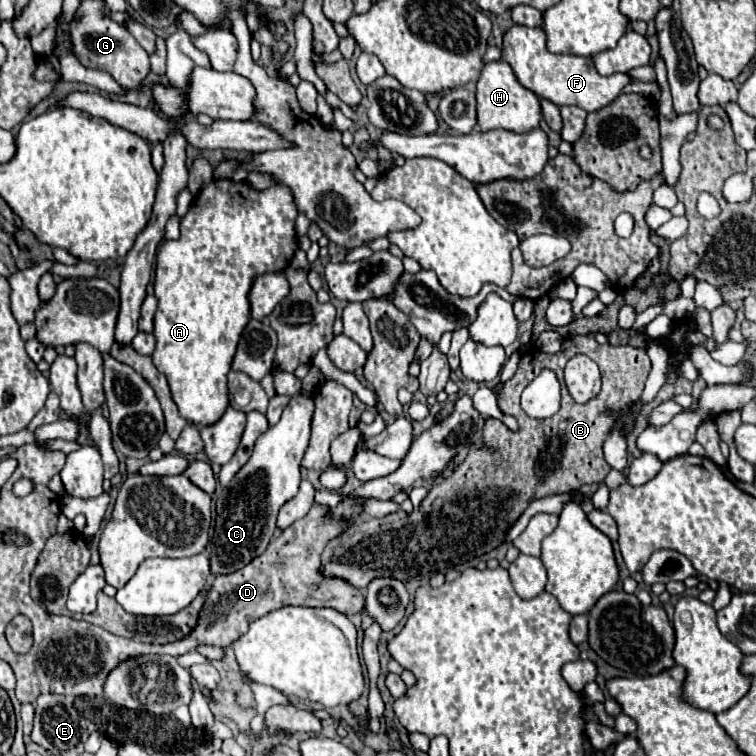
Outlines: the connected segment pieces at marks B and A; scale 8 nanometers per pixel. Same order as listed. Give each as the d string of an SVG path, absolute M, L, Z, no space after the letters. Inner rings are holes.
M592 332L564 338L562 348L556 354L546 354L538 348L528 350L522 354L514 378L504 382L498 394L498 408L518 420L518 430L512 432L500 420L486 418L480 442L470 446L466 458L450 478L430 488L420 508L412 514L398 510L384 518L364 516L352 526L346 526L342 534L326 544L320 558L320 570L326 576L340 578L364 592L370 580L380 576L408 580L412 576L444 572L448 568L460 568L498 548L504 544L508 528L532 500L570 492L606 478L612 468L602 456L602 442L618 416L640 398L648 372L650 358L646 350L612 346L610 342L598 344ZM576 354L586 354L598 364L602 372L600 394L578 406L568 394L566 384L562 384L562 408L552 418L536 420L526 416L520 408L522 390L544 368L554 370L562 382L564 366Z
M212 178L208 184L202 186L202 190L196 194L190 210L186 212L186 216L180 220L180 238L178 240L164 240L158 248L156 254L156 272L154 272L154 296L158 298L158 310L154 316L154 338L156 338L156 350L152 354L154 366L168 378L170 384L170 392L172 398L180 410L180 414L196 426L204 426L204 424L212 424L212 420L218 420L224 414L224 408L228 408L228 386L226 386L226 376L230 372L230 364L240 340L242 330L246 328L248 320L250 320L250 288L252 282L260 276L260 274L272 274L272 272L284 272L286 266L290 264L296 248L298 248L298 236L296 236L296 228L294 228L294 220L296 220L296 204L292 198L292 190L284 184L274 184L266 190L256 190L244 182L234 182L228 178Z

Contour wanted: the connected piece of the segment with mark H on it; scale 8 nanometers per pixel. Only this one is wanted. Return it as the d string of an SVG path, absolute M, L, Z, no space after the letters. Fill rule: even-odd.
M496 60L496 62L488 62L482 68L480 80L478 80L478 126L480 130L488 130L488 128L508 128L512 132L528 132L532 128L538 128L540 120L542 120L542 112L540 112L540 98L524 88L512 66L504 60Z

